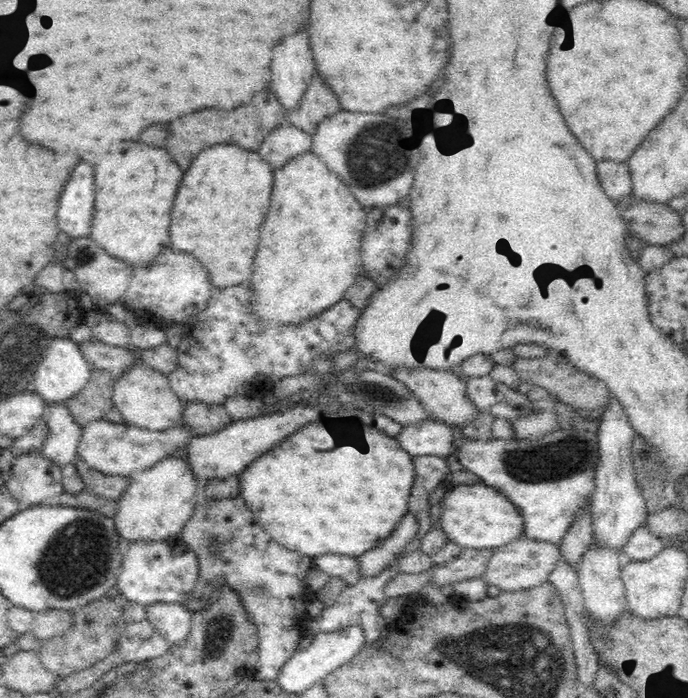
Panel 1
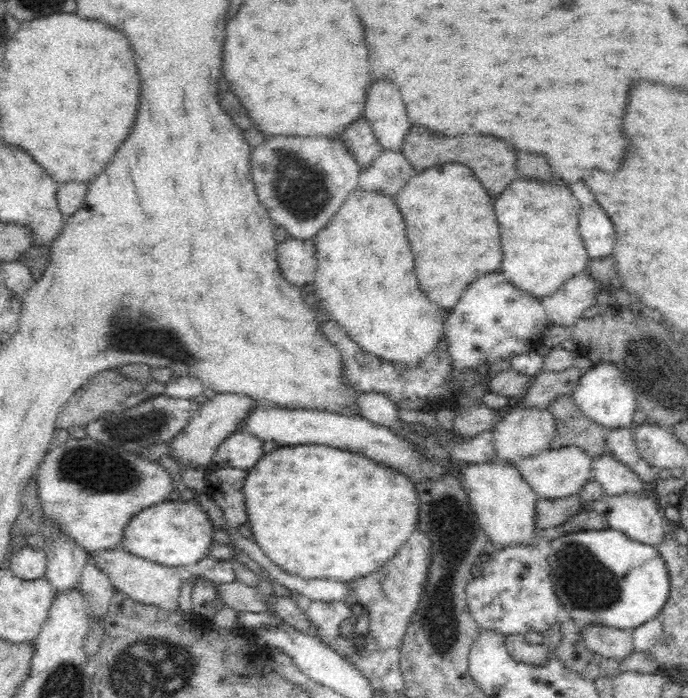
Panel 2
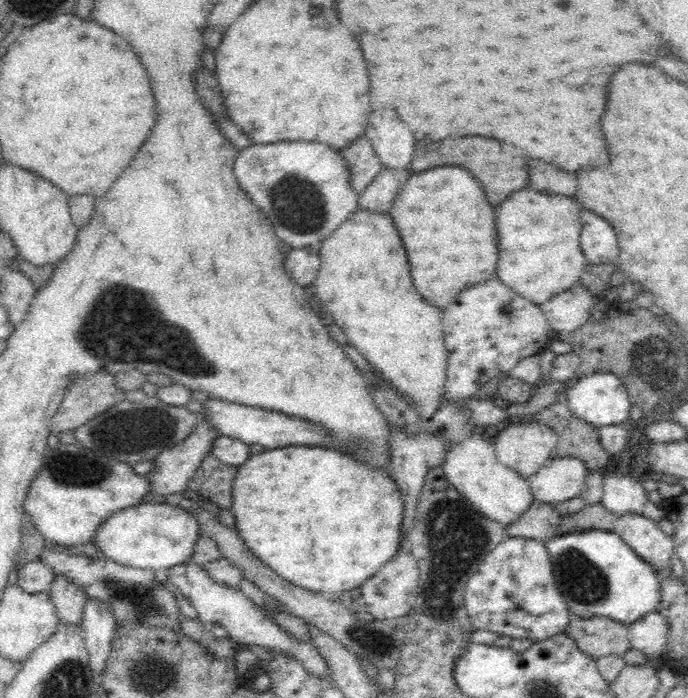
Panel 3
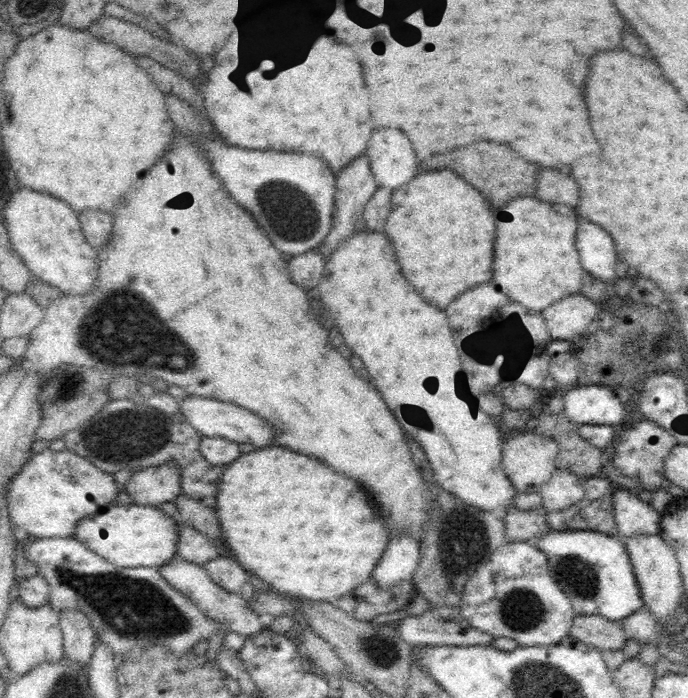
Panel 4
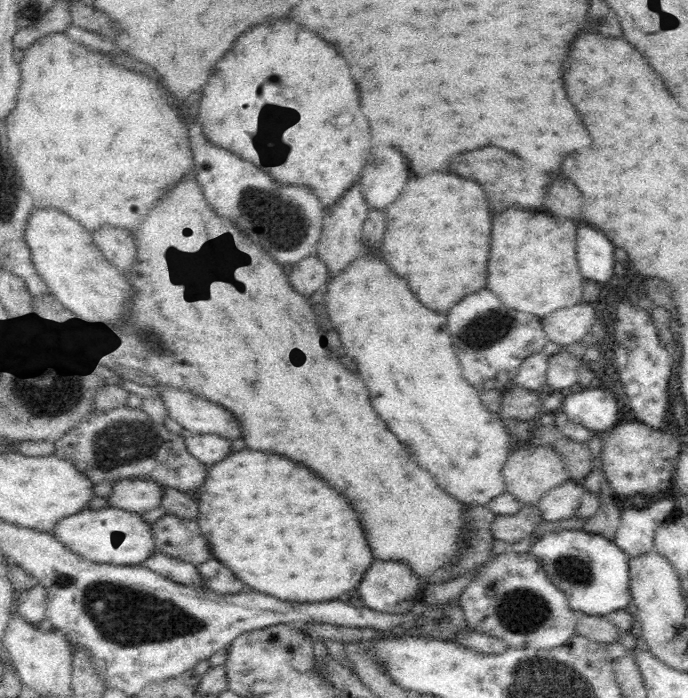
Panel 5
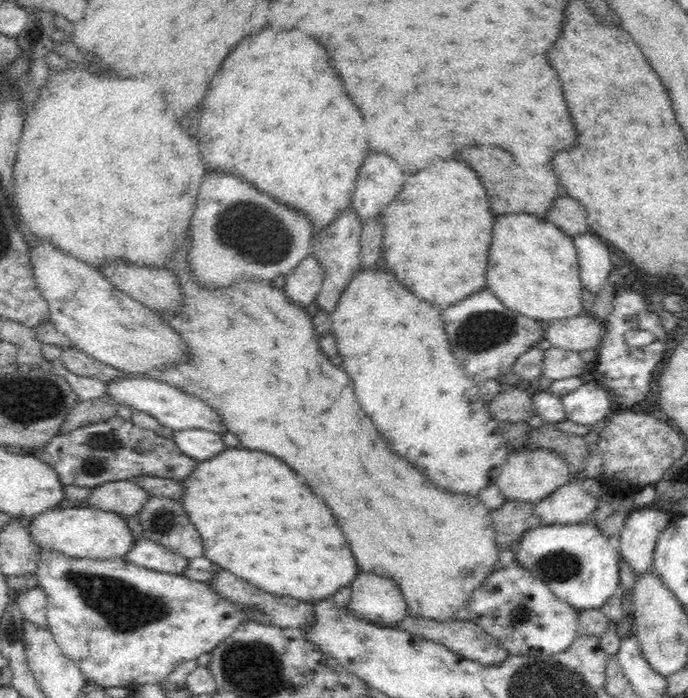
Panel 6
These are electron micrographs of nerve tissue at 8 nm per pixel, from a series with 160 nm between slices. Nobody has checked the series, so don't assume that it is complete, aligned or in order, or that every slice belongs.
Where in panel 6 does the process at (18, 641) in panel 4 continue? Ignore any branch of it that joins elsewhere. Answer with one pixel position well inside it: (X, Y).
(61, 681)

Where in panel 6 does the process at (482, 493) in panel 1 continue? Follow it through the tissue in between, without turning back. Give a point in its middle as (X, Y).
(85, 532)

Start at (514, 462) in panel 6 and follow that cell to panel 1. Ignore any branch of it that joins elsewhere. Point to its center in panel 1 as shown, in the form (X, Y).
(142, 396)

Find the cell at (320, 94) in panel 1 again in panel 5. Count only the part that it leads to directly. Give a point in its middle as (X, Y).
(342, 237)

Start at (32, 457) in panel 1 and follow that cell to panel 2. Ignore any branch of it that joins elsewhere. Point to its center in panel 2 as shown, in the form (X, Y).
(638, 516)

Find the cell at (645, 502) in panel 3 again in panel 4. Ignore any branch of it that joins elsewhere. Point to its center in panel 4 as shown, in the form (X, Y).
(632, 516)

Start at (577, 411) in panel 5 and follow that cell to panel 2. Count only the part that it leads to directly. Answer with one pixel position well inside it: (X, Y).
(604, 395)

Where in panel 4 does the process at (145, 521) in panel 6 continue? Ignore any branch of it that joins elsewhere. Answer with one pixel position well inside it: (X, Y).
(194, 546)

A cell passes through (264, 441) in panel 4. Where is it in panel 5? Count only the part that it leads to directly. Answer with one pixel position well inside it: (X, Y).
(197, 416)

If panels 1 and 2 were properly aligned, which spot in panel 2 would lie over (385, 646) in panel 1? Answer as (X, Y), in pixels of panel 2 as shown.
(281, 660)

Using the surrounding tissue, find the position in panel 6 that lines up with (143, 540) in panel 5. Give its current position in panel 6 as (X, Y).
(143, 533)

